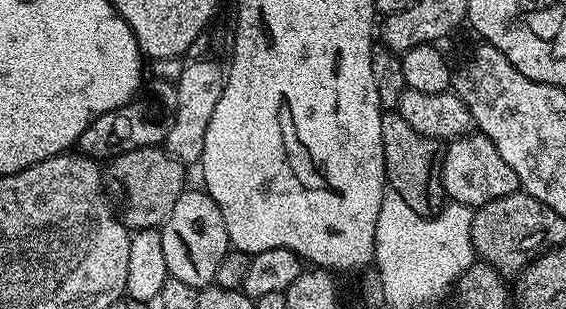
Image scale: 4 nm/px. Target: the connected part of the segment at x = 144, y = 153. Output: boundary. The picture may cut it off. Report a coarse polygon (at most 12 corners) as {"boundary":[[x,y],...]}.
{"boundary":[[161,147],[108,162],[126,229],[164,225],[187,188]]}

